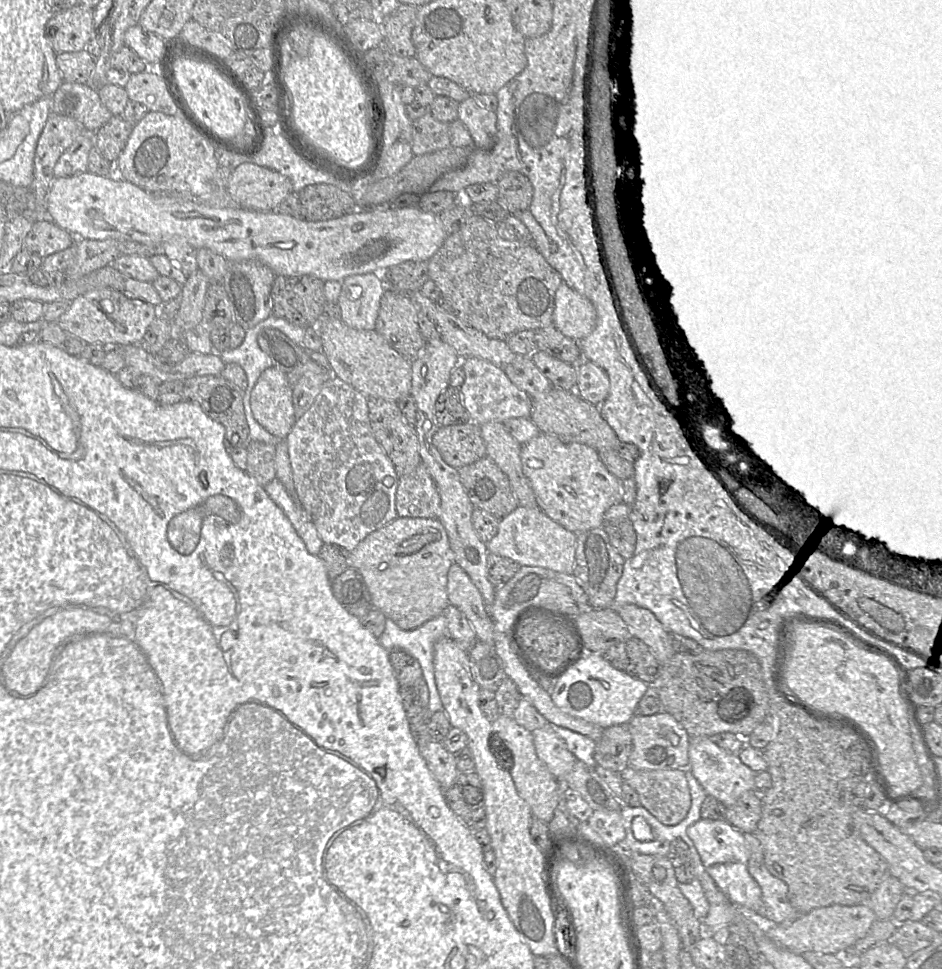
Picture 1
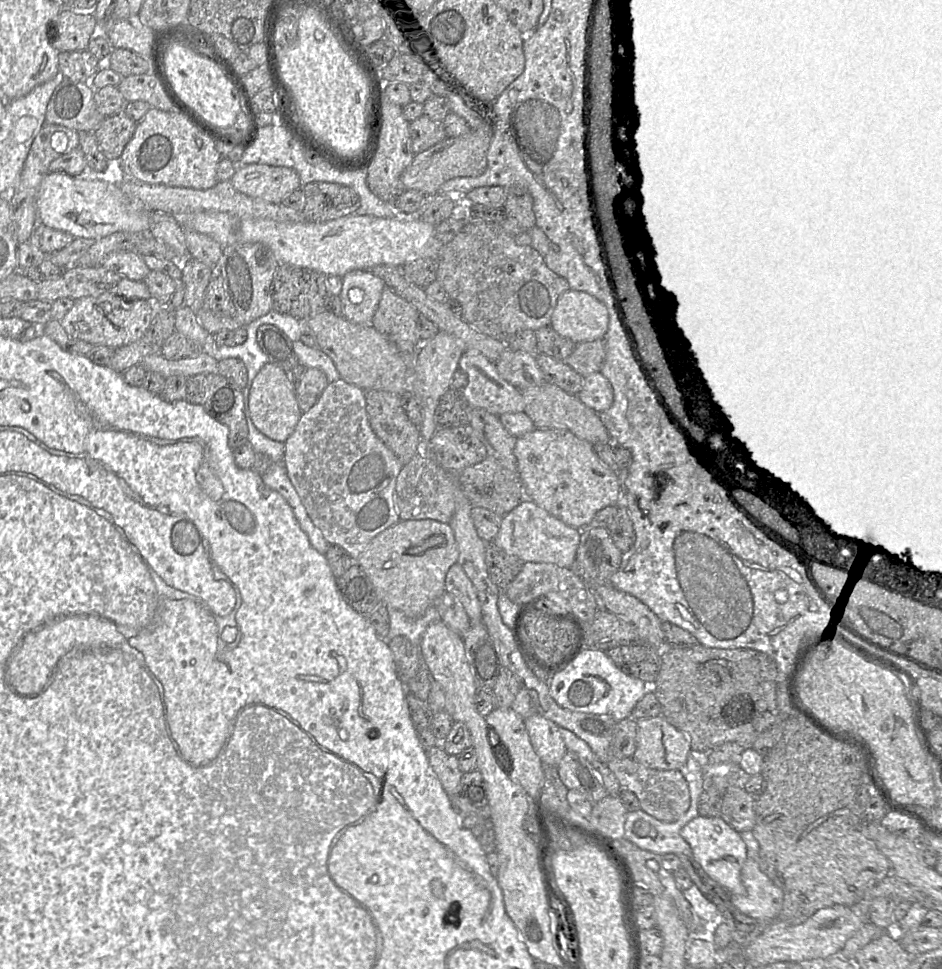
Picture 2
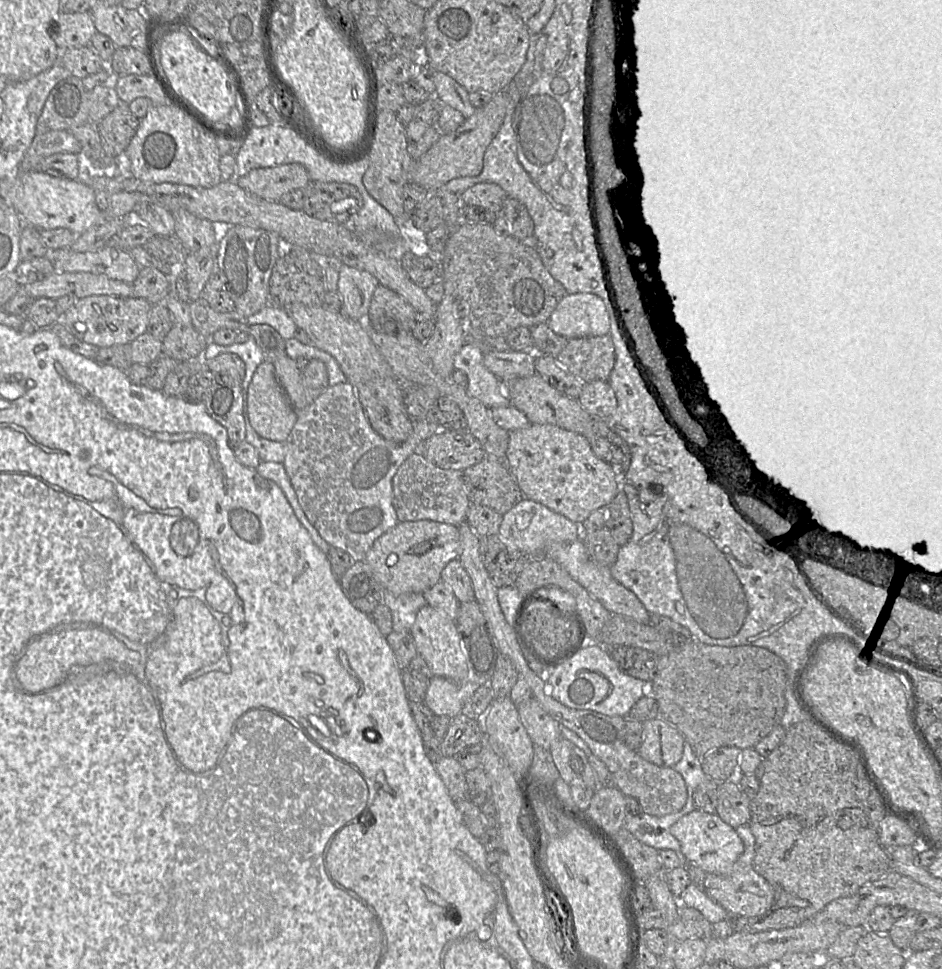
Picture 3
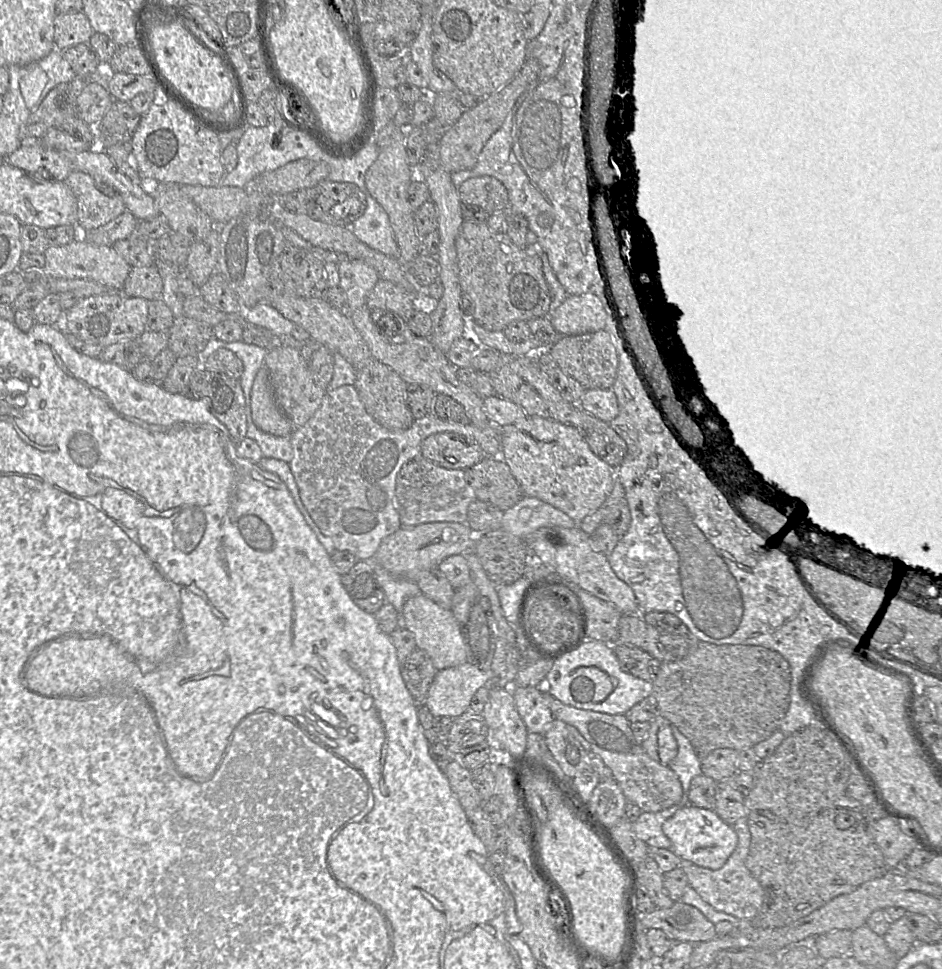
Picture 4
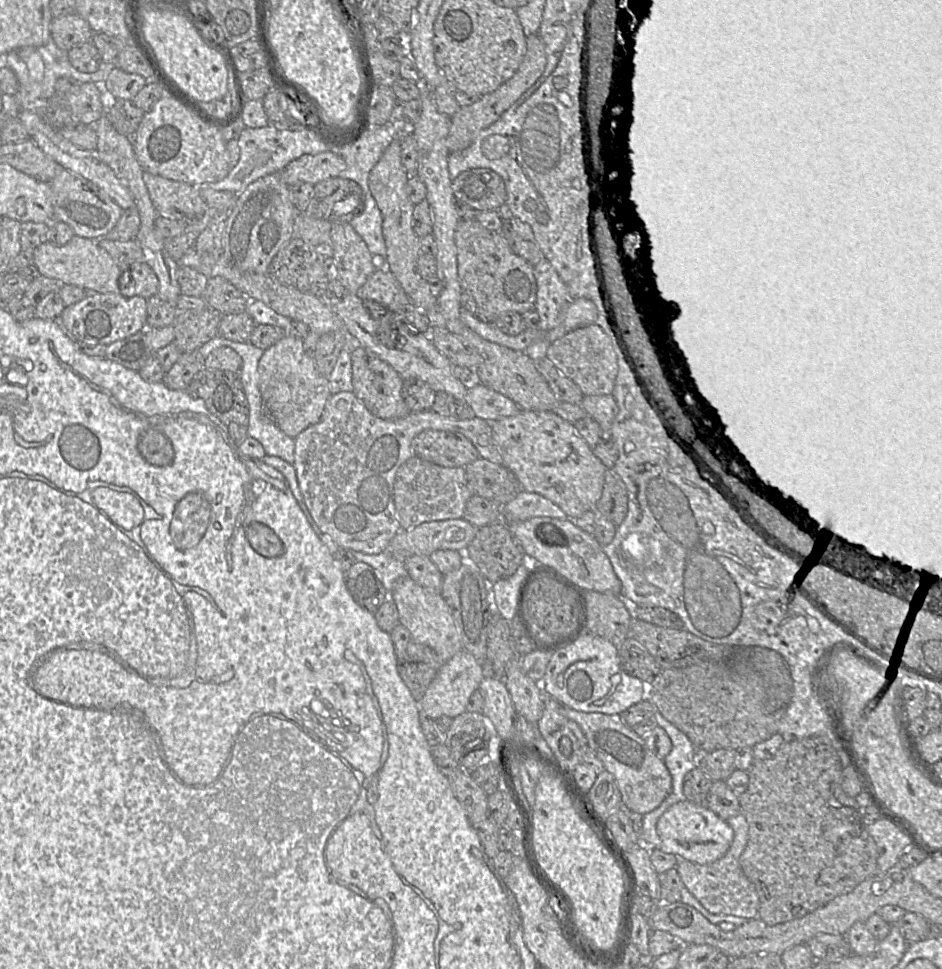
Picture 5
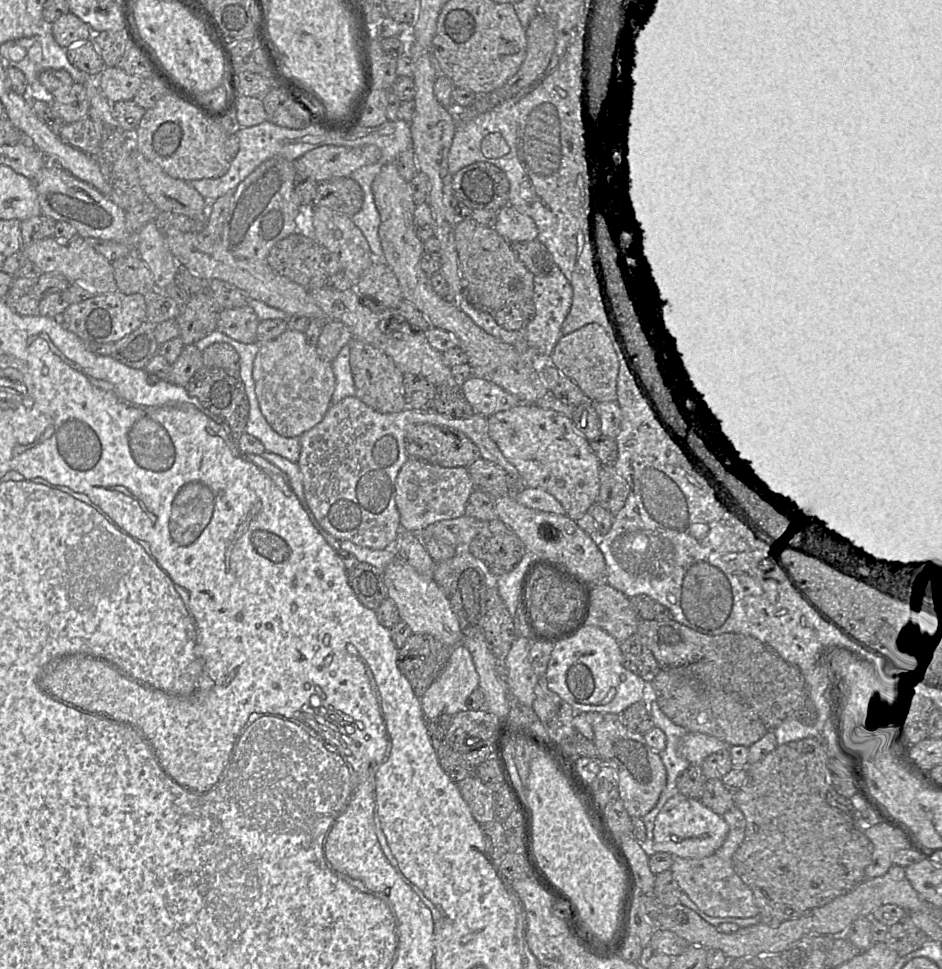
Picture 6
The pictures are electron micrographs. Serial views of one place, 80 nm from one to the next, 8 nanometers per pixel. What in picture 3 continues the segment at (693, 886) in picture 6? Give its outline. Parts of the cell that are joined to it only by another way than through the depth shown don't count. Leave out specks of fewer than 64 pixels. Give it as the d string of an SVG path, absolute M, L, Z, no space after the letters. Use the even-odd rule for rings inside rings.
M741 825L735 829L743 841L744 850L727 875L706 874L703 881L704 892L722 906L731 917L760 916L771 907L774 900L774 889L771 884L753 868L755 856L755 838L749 825Z

